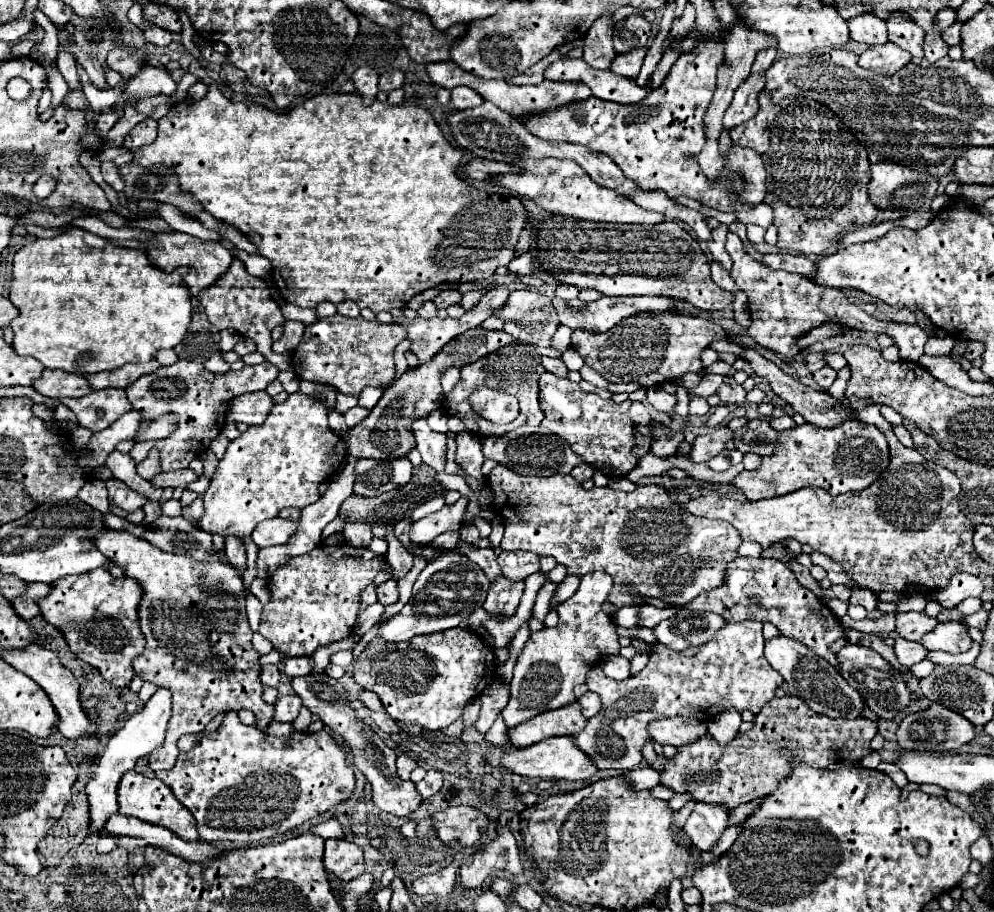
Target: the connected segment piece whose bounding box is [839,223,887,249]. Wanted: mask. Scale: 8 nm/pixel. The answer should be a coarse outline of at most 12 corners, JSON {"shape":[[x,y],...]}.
{"shape":[[885,223],[867,225],[847,233],[839,241],[839,249],[853,243],[873,241],[887,233]]}

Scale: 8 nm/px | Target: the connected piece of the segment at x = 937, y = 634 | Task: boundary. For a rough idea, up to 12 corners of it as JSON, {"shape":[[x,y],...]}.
{"shape":[[939,623],[921,639],[929,651],[963,653],[973,639],[965,623]]}

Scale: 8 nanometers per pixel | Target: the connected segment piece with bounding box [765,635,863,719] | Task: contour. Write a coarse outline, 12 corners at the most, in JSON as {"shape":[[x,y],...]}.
{"shape":[[793,637],[765,641],[789,693],[829,717],[861,717],[859,691]]}

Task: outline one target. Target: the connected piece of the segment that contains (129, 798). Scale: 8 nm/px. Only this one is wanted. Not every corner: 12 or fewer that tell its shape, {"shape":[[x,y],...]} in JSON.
{"shape":[[123,775],[119,813],[199,841],[195,817],[161,779]]}

